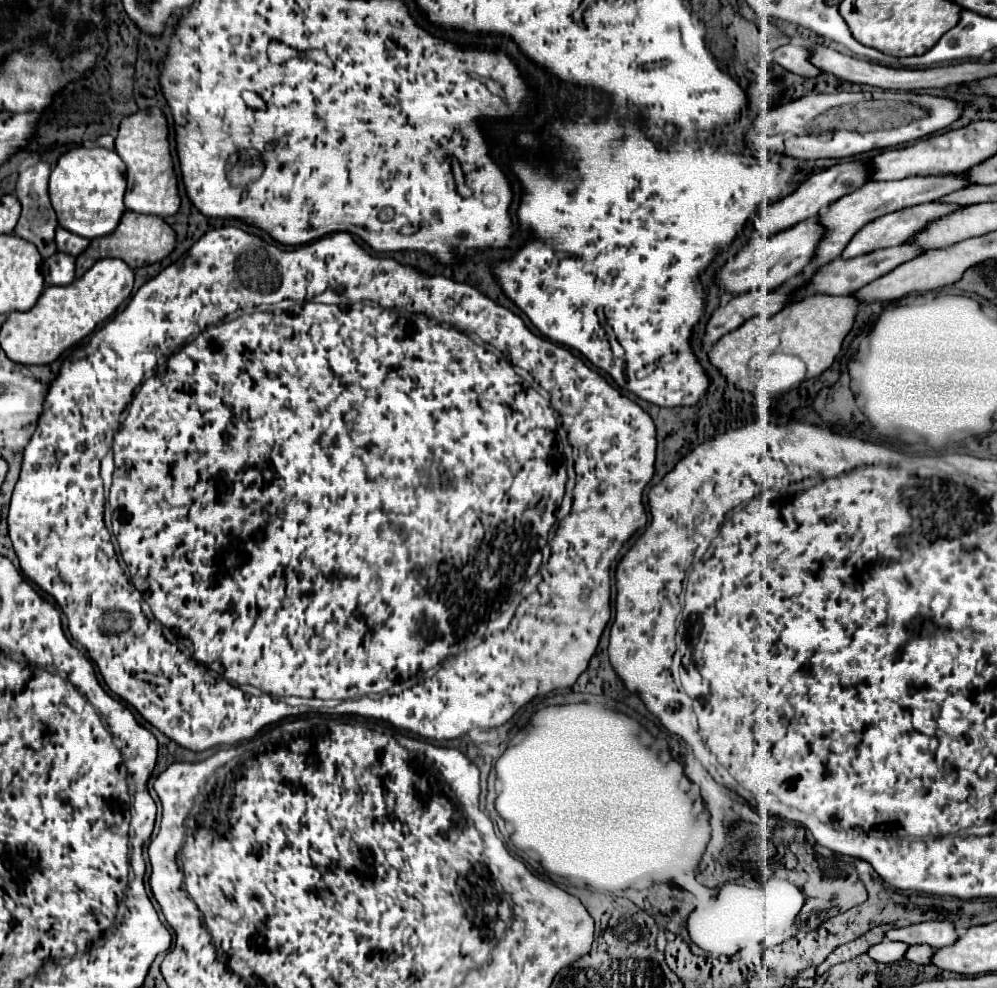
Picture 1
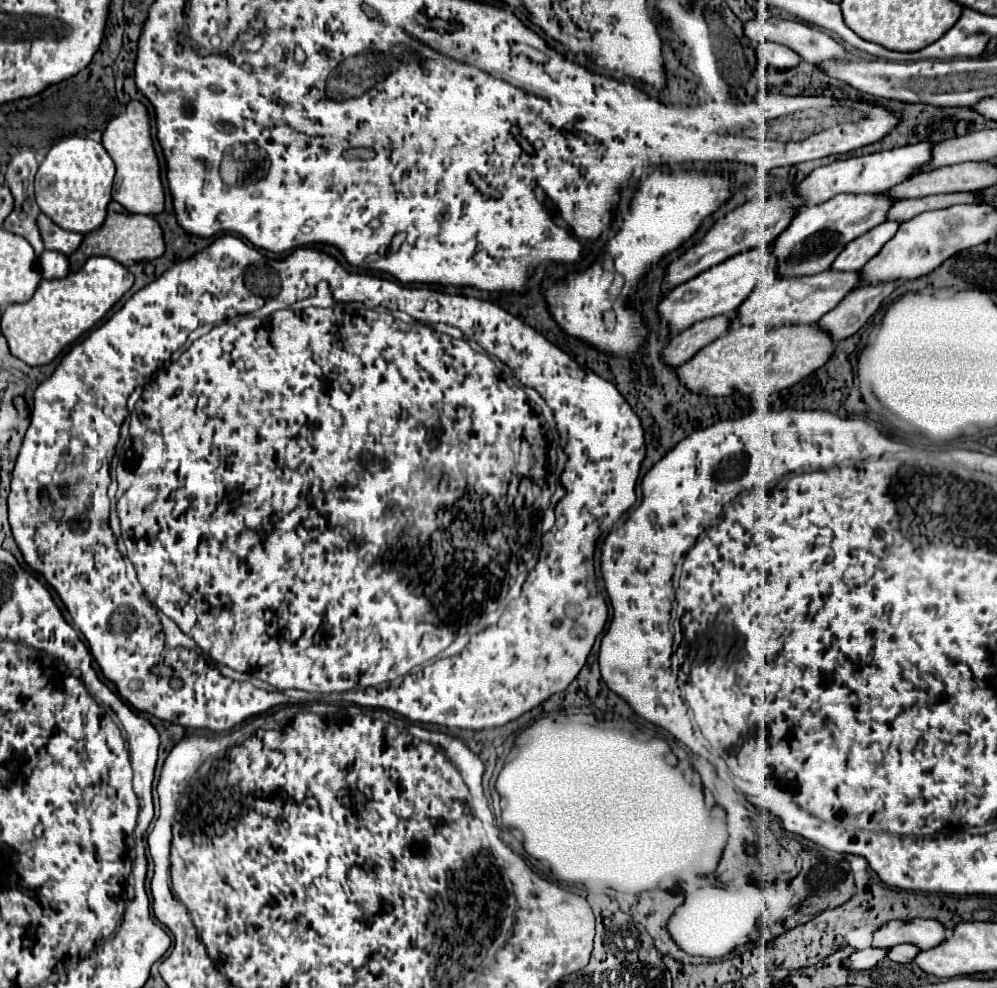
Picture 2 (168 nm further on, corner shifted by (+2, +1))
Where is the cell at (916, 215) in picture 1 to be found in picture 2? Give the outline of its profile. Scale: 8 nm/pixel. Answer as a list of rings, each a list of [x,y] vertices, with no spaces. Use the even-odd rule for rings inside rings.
[[[884,221],[882,225],[864,233],[862,237],[850,241],[842,249],[842,253],[836,257],[836,261],[832,263],[832,269],[836,269],[836,271],[860,271],[876,253],[880,253],[882,245],[890,237],[894,237],[896,231],[898,231],[898,223]]]

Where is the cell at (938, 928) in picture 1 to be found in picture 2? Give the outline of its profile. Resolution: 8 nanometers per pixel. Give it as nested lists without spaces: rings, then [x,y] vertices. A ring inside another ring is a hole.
[[[912,919],[912,921],[888,921],[888,925],[882,925],[876,935],[872,947],[890,949],[900,943],[916,945],[918,949],[926,951],[936,945],[940,945],[946,939],[946,931],[940,921],[934,919]]]

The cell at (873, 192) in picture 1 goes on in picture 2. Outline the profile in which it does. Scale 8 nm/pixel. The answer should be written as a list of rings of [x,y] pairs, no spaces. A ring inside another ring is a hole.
[[[836,195],[834,199],[820,203],[816,207],[806,207],[792,217],[788,229],[780,233],[780,237],[768,249],[778,259],[778,275],[780,279],[788,277],[802,277],[802,275],[816,275],[826,271],[844,245],[866,231],[874,229],[886,219],[886,213],[894,201],[888,197],[872,195]]]

